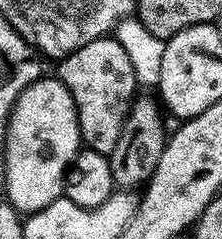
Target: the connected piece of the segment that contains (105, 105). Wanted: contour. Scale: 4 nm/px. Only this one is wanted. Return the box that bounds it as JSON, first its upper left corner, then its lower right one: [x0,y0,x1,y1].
[57,37,137,156]

